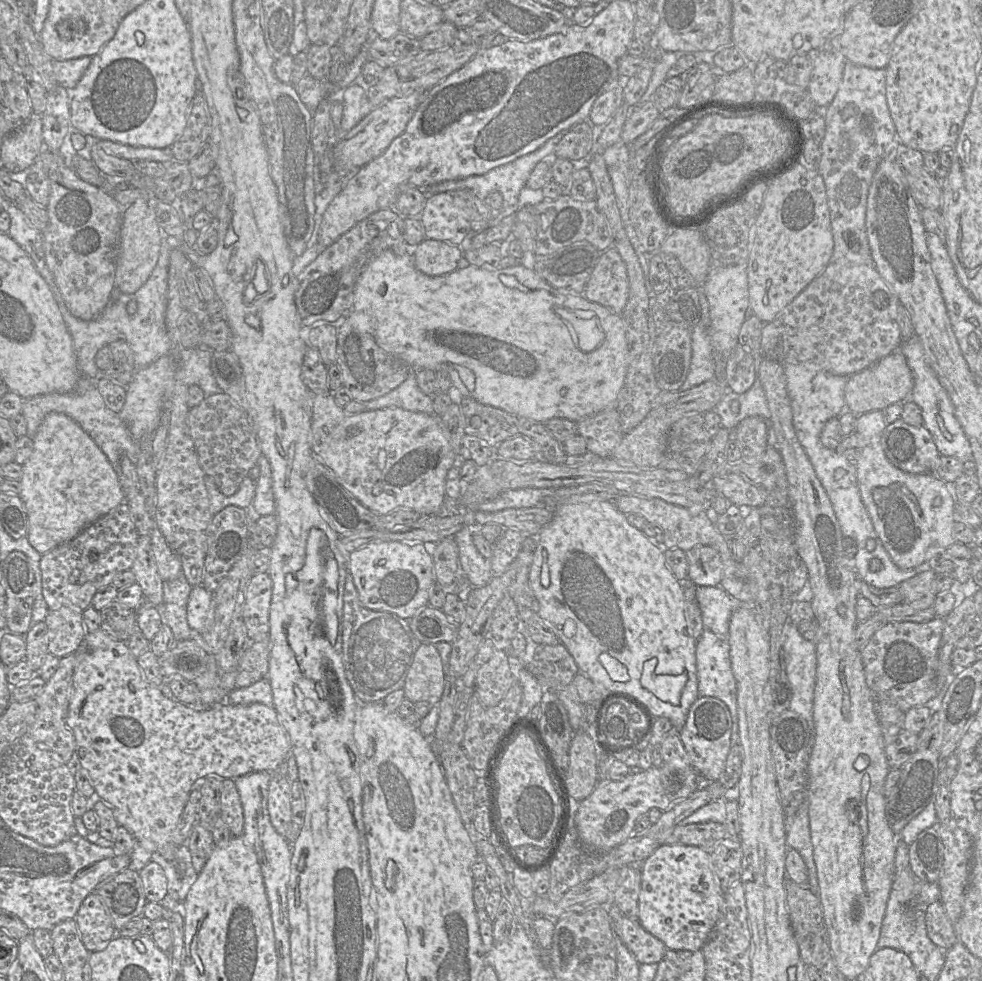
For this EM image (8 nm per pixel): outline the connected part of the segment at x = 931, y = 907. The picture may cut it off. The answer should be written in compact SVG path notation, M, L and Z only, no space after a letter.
M937 900L927 905L924 908L924 915L928 937L941 950L947 952L958 938L942 902Z

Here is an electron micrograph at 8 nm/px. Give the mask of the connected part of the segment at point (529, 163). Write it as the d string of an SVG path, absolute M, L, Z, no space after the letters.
M566 132L558 133L557 135L550 138L548 141L546 141L537 150L529 154L526 154L524 156L521 156L513 160L512 162L493 168L492 170L490 170L489 172L483 175L475 175L475 176L469 176L463 179L443 181L443 182L434 184L430 187L427 187L423 190L427 195L440 193L440 192L456 191L456 190L470 190L482 202L486 204L487 204L489 194L493 191L498 191L502 195L502 198L503 198L502 208L500 209L500 211L497 211L497 215L499 215L505 208L514 206L518 203L519 194L521 190L525 187L526 182L532 170L536 166L536 164L540 162L541 160L548 160L548 159L551 159L553 156L555 156L554 155L555 148L565 133Z

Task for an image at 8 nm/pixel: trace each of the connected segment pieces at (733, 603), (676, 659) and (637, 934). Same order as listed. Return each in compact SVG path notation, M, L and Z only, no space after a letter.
M697 586L696 599L701 609L704 628L727 640L732 613L742 602L732 598L719 586Z
M577 495L560 502L553 509L553 518L540 533L534 537L534 552L529 571L529 583L537 601L538 614L551 627L573 657L579 672L586 675L597 686L608 693L621 692L641 702L653 718L665 717L675 732L684 726L688 710L697 699L696 641L689 633L685 617L685 596L683 584L669 569L664 557L664 549L654 543L644 532L632 526L626 514L621 512L613 501L597 499L593 495Z
M624 915L614 918L613 929L636 961L641 964L659 963L667 950L664 943L647 932L638 920Z

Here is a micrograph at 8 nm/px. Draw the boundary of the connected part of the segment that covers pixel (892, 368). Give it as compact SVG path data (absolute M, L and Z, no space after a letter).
M899 351L891 353L870 367L848 377L845 388L846 410L856 415L874 410L885 410L894 403L909 399L914 386L913 375L905 356Z

